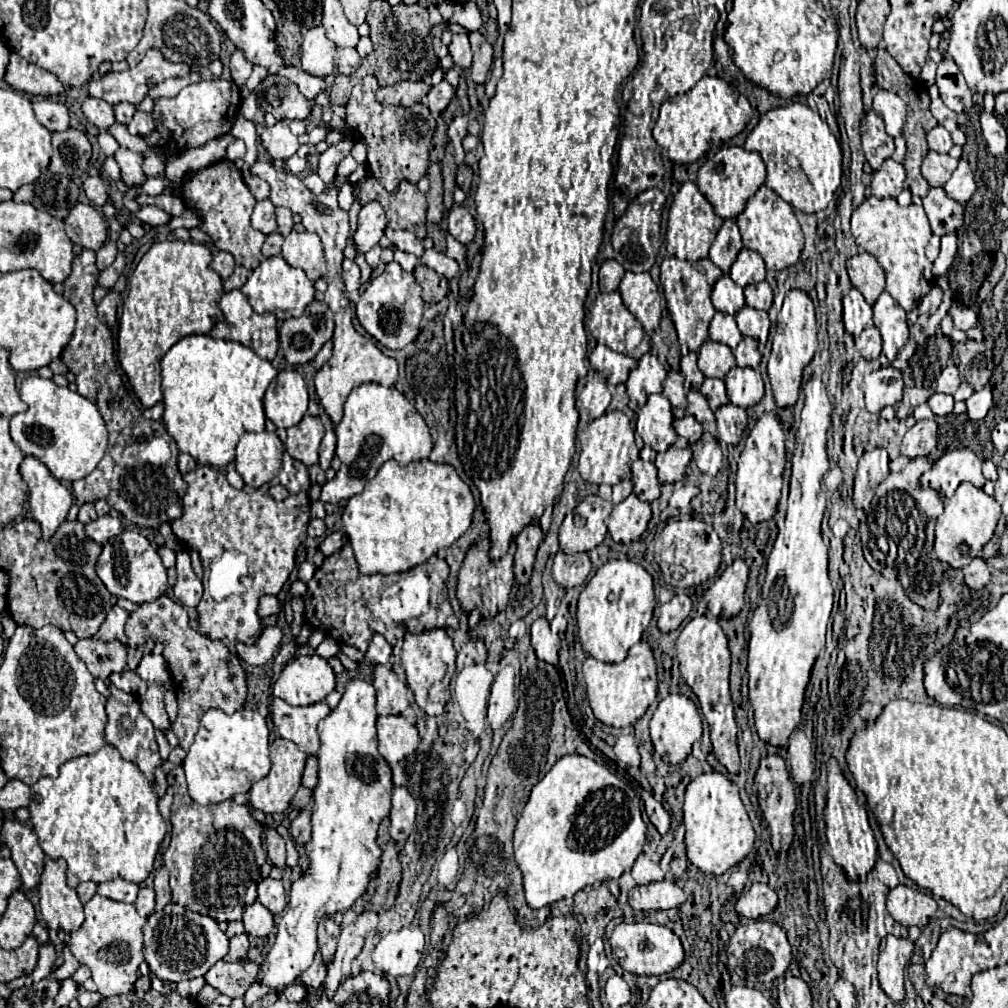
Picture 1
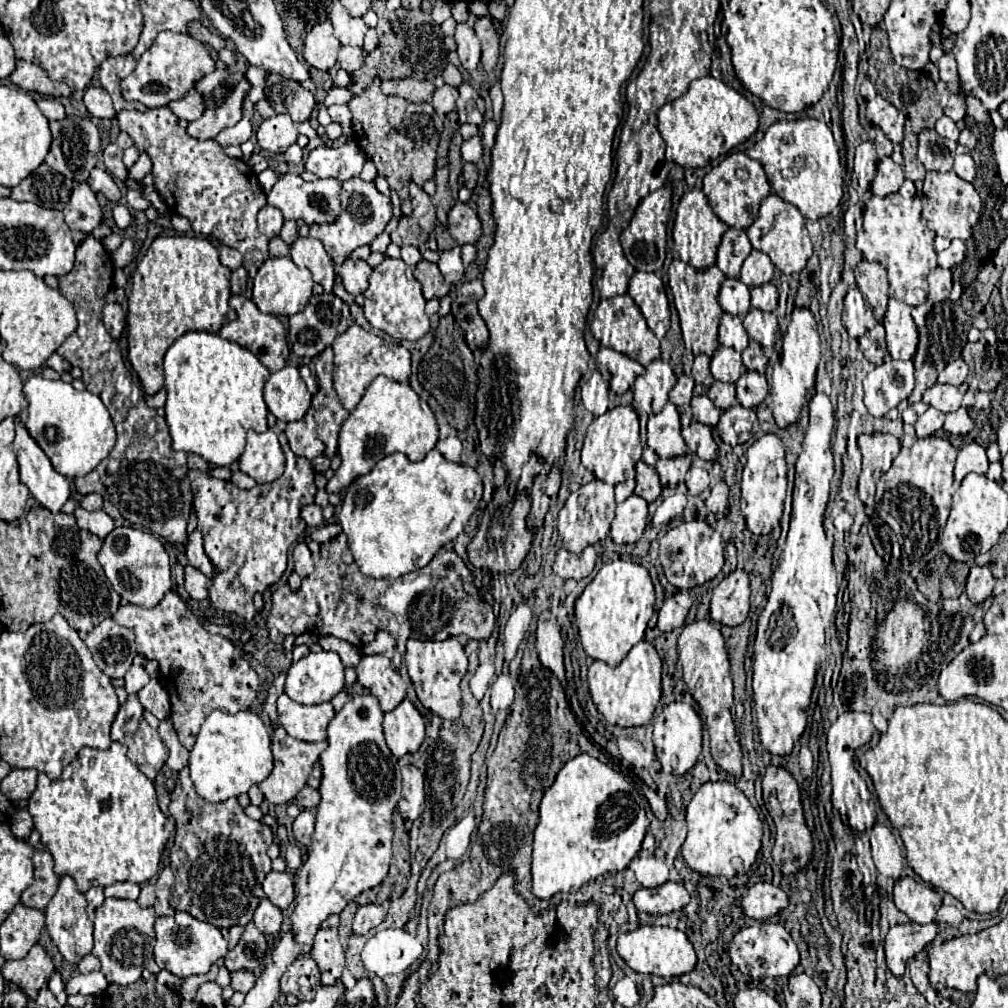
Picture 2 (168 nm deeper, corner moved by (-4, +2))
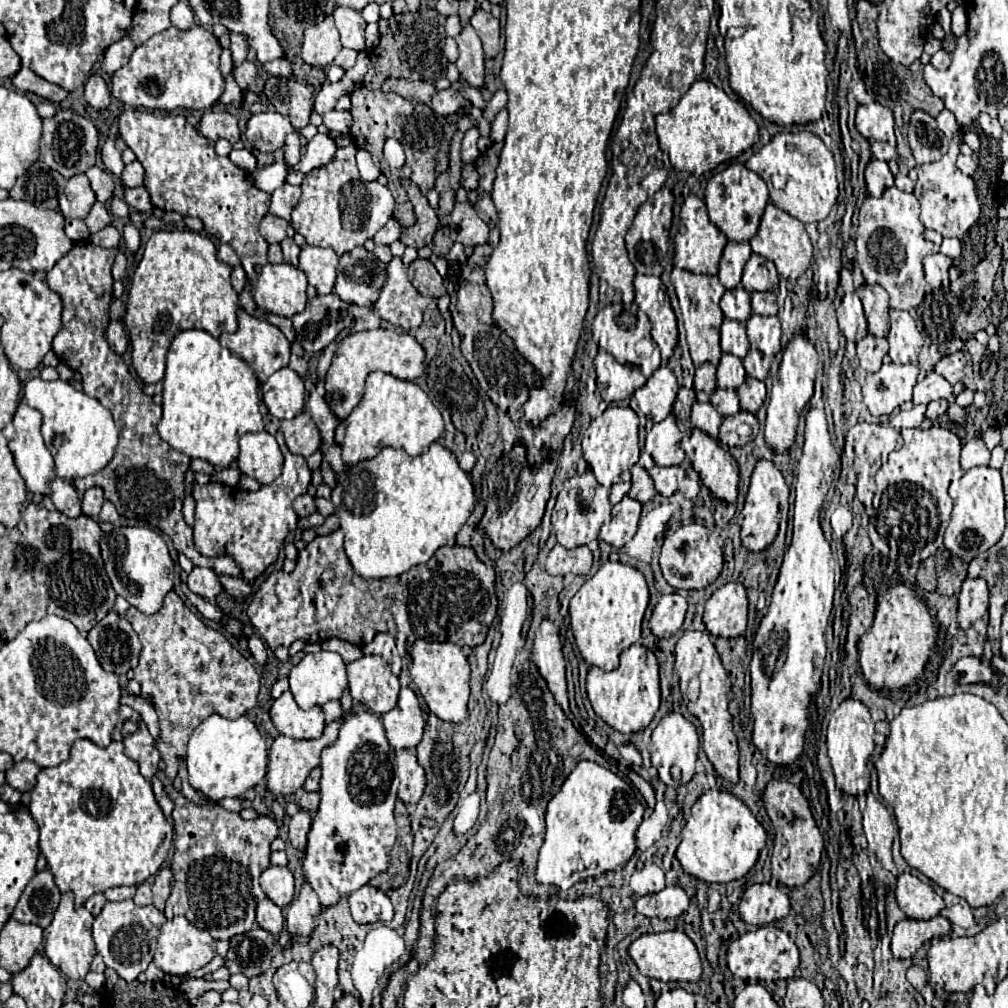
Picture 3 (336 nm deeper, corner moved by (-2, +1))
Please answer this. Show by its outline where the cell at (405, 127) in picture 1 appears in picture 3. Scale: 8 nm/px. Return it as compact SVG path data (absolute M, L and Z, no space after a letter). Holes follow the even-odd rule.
M358 87L352 91L352 109L350 109L352 117L354 117L354 125L352 125L352 135L356 139L356 145L364 147L370 155L372 161L382 169L382 173L388 179L388 187L396 199L396 209L394 209L394 217L404 225L410 227L416 223L414 217L414 207L406 195L406 189L402 187L402 179L408 177L412 179L422 193L428 193L434 187L434 167L436 167L436 135L434 135L434 117L432 117L432 109L424 103L414 103L414 101L406 101L404 97L396 95L396 93L384 93L384 91L372 91L366 87ZM388 137L394 137L402 143L404 151L406 151L406 163L400 169L390 169L384 155L382 155L382 145Z

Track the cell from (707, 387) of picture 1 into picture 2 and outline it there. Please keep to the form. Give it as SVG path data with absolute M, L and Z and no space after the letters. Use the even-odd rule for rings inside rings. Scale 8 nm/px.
M714 382L708 390L708 398L716 404L716 408L720 410L726 410L734 404L738 404L736 400L736 390L734 390L734 384L726 384L726 382Z

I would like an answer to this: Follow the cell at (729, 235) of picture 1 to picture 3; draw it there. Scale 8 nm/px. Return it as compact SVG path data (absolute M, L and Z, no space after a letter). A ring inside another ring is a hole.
M730 241L724 247L718 279L722 281L722 285L726 289L736 289L740 285L742 269L744 269L746 261L750 259L750 253L752 253L752 249L750 249L748 243L734 243L734 241Z

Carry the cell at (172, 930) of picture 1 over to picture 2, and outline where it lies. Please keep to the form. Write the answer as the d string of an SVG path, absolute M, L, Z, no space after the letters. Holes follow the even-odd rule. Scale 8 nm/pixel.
M174 912L172 916L158 916L154 930L156 930L154 960L162 970L168 970L178 978L188 978L192 974L206 974L210 966L218 958L224 958L228 952L228 940L222 936L220 928L216 928L210 922L200 922L188 912Z

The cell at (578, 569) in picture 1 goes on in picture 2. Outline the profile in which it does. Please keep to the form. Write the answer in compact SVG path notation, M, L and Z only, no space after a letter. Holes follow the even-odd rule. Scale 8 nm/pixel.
M592 546L584 548L580 554L572 554L568 550L558 550L556 560L554 560L554 572L568 580L582 580L592 574L596 564L596 550Z

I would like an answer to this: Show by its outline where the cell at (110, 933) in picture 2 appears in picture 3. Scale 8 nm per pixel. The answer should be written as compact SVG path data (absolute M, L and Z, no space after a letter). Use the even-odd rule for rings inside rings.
M132 899L118 901L118 903L106 903L92 927L96 951L98 955L102 955L106 967L112 967L124 981L134 981L142 971L146 971L148 963L152 961L154 957L152 945L164 921L166 921L164 913L158 911L154 905L138 907Z

